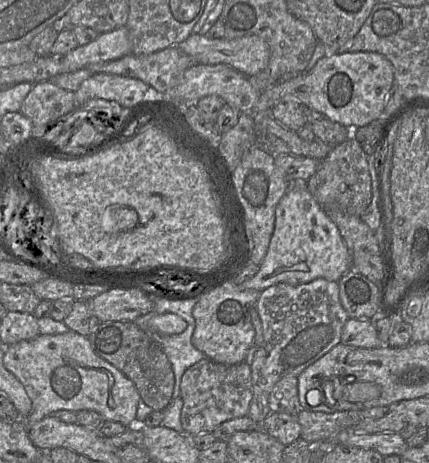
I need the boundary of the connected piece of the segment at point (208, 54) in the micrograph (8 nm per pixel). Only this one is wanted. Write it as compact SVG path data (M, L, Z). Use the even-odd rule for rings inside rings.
M191 34L178 47L196 64L224 64L245 76L255 76L268 67L270 49L258 36L236 39L210 39L206 35Z

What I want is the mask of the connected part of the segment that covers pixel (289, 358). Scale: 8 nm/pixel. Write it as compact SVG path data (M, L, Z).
M317 278L299 285L278 283L260 292L256 309L263 326L263 343L251 361L252 401L248 415L261 427L261 423L271 413L269 395L274 385L285 376L297 376L316 362L336 345L341 343L341 334L349 316L339 298L339 283Z

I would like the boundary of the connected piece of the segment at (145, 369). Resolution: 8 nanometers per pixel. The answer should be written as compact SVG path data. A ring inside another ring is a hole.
M134 321L101 322L88 340L94 352L109 362L128 379L140 394L142 401L153 411L164 411L172 400L175 376L168 357L150 333Z

